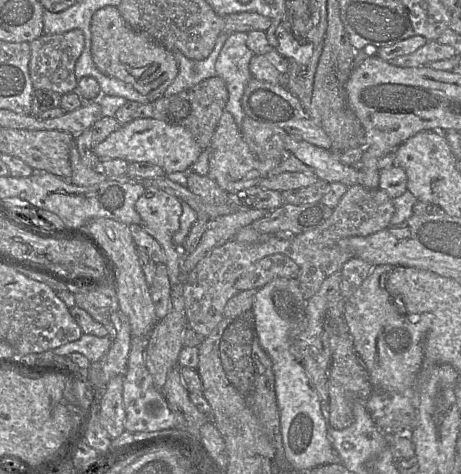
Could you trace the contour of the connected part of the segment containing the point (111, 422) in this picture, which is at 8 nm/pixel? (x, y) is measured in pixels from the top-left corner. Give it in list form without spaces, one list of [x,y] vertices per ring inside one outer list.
[[[125,374],[113,377],[106,385],[100,399],[100,422],[111,442],[125,431],[125,410],[123,407],[123,383]]]

